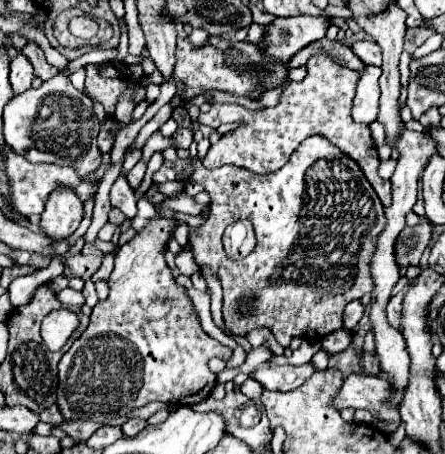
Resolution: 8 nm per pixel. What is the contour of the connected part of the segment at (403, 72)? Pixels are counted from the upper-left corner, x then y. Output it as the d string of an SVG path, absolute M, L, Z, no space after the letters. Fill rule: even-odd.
M403 51L399 61L399 71L400 71L400 83L404 87L408 86L409 83L409 64L411 61L411 55L408 54L406 51Z

